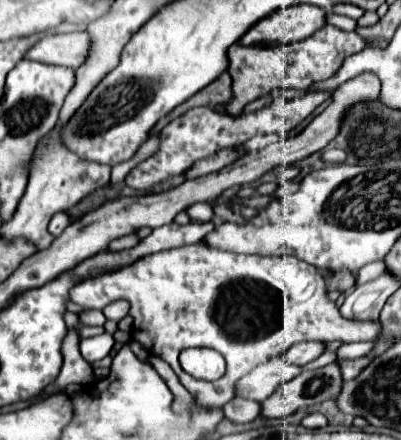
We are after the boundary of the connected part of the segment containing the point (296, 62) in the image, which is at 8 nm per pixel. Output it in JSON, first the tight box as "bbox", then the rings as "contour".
{"bbox":[224,26,366,116],"contour":[[[324,26],[314,32],[314,36],[308,36],[308,40],[286,46],[242,46],[236,42],[228,48],[228,72],[232,76],[234,100],[230,100],[224,108],[232,116],[236,116],[244,110],[246,104],[270,94],[270,90],[274,88],[308,90],[314,82],[334,76],[334,72],[338,72],[338,68],[342,66],[342,60],[346,60],[346,56],[352,56],[354,52],[360,52],[364,46],[366,42],[358,32],[342,32],[334,26]]]}

